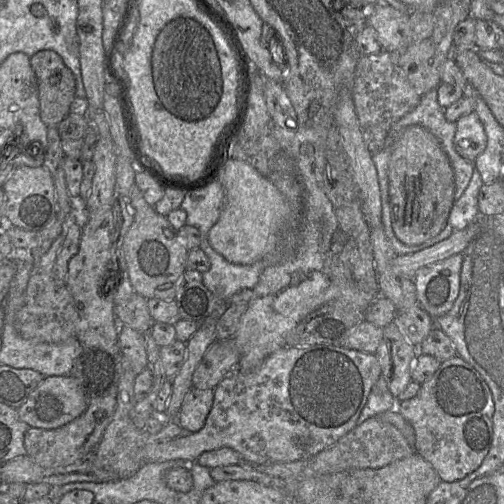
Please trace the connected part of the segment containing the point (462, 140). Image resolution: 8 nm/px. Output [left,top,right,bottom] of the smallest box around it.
[454,112,487,162]

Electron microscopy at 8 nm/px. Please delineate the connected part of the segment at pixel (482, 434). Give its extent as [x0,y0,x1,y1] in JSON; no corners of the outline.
[395,355,494,482]

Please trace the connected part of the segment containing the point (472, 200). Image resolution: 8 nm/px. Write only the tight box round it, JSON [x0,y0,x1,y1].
[414,168,484,252]

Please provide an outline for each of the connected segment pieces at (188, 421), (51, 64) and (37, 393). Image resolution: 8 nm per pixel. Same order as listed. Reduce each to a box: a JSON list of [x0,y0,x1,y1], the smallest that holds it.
[[176,388,214,433],[30,50,76,127],[17,375,86,429]]

